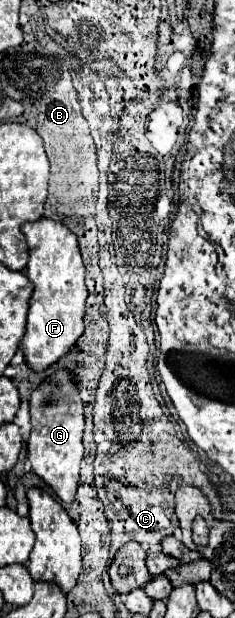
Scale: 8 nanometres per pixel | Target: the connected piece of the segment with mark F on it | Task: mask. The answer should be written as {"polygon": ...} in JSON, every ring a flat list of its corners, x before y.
{"polygon":[[39,219,25,223,21,229,29,245,29,263,25,267,25,275,33,285,33,293,29,299,25,335,19,343,19,349,25,355,25,363,39,373,67,355,83,335,83,313,87,299,85,267,77,237,65,225,51,219]]}

